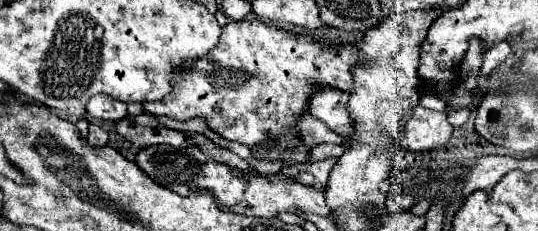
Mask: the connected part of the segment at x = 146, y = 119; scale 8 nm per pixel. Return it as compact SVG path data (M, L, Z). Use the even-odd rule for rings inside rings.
M150 113L124 117L120 123L116 123L116 133L124 137L126 141L136 143L140 149L150 147L150 145L172 145L176 149L196 145L182 131L174 131L158 123L158 119L152 117Z

